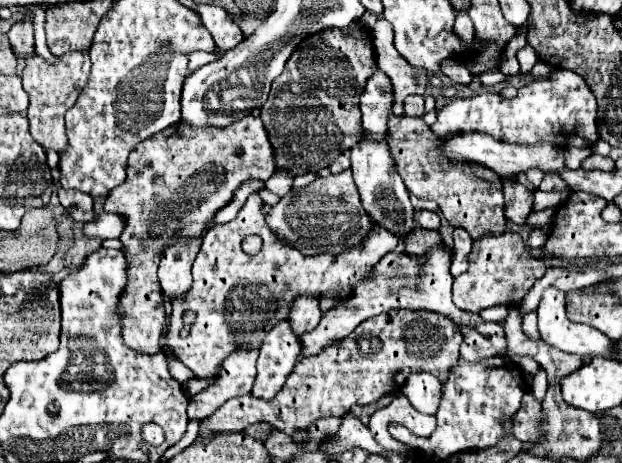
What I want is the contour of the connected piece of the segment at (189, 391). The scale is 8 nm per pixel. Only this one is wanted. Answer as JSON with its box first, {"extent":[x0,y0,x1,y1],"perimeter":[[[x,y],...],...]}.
{"extent":[182,375,216,396],"perimeter":[[[216,375],[208,377],[208,379],[202,379],[202,381],[186,381],[182,387],[186,395],[193,396],[204,391],[204,387],[208,387],[208,383],[212,383],[212,379],[216,379]]]}

